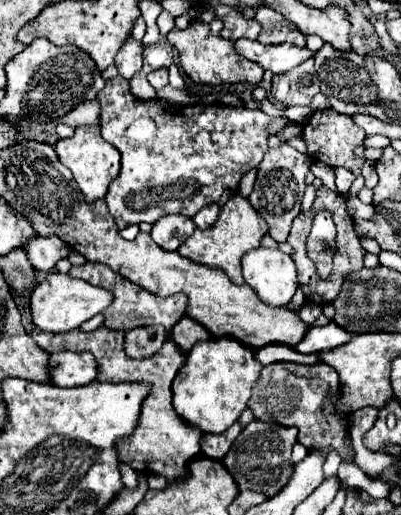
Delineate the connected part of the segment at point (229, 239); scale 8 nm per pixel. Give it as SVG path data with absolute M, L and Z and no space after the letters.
M236 195L236 197L230 197L230 201L222 207L220 211L220 217L218 221L208 227L208 229L196 229L188 241L184 241L178 249L178 253L194 263L200 263L200 265L208 265L208 267L216 267L216 269L222 269L226 271L226 275L236 283L244 283L242 279L242 267L240 267L240 259L246 251L254 249L260 245L260 239L264 237L264 233L268 231L268 225L264 223L264 219L252 209L252 205Z

